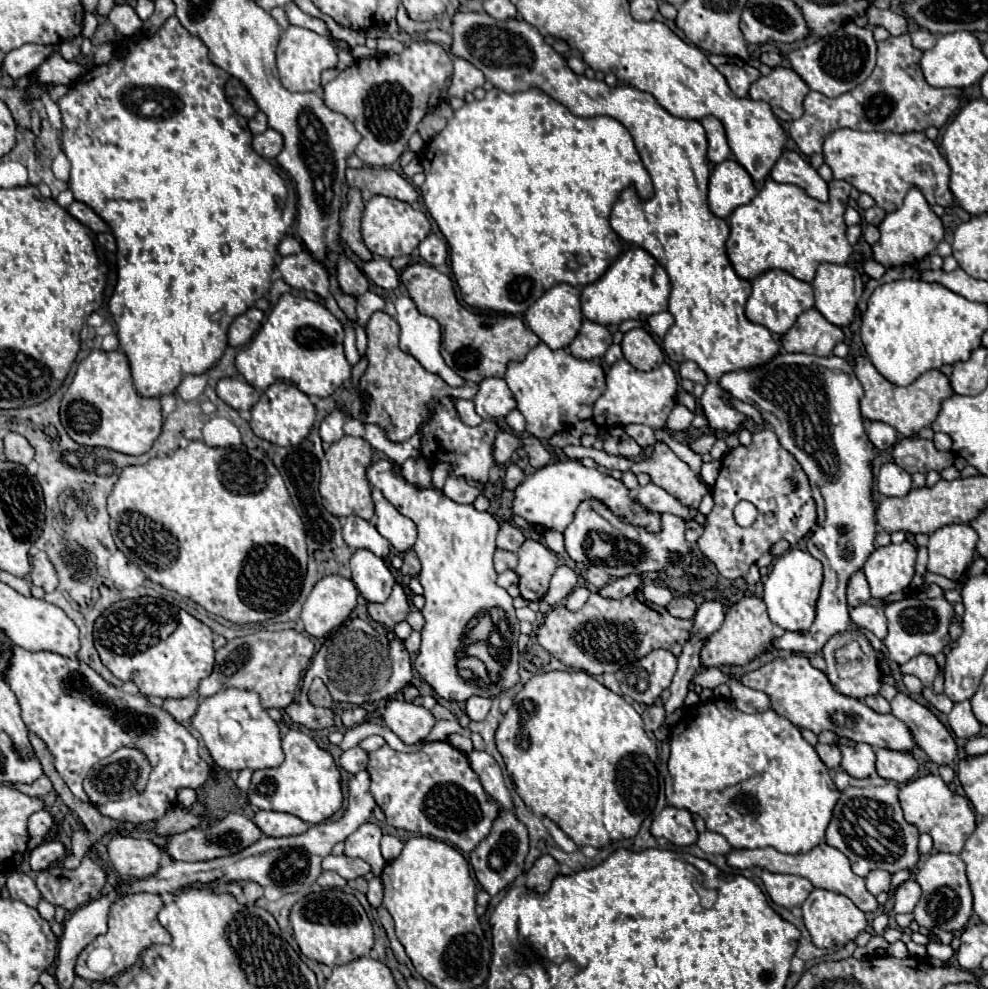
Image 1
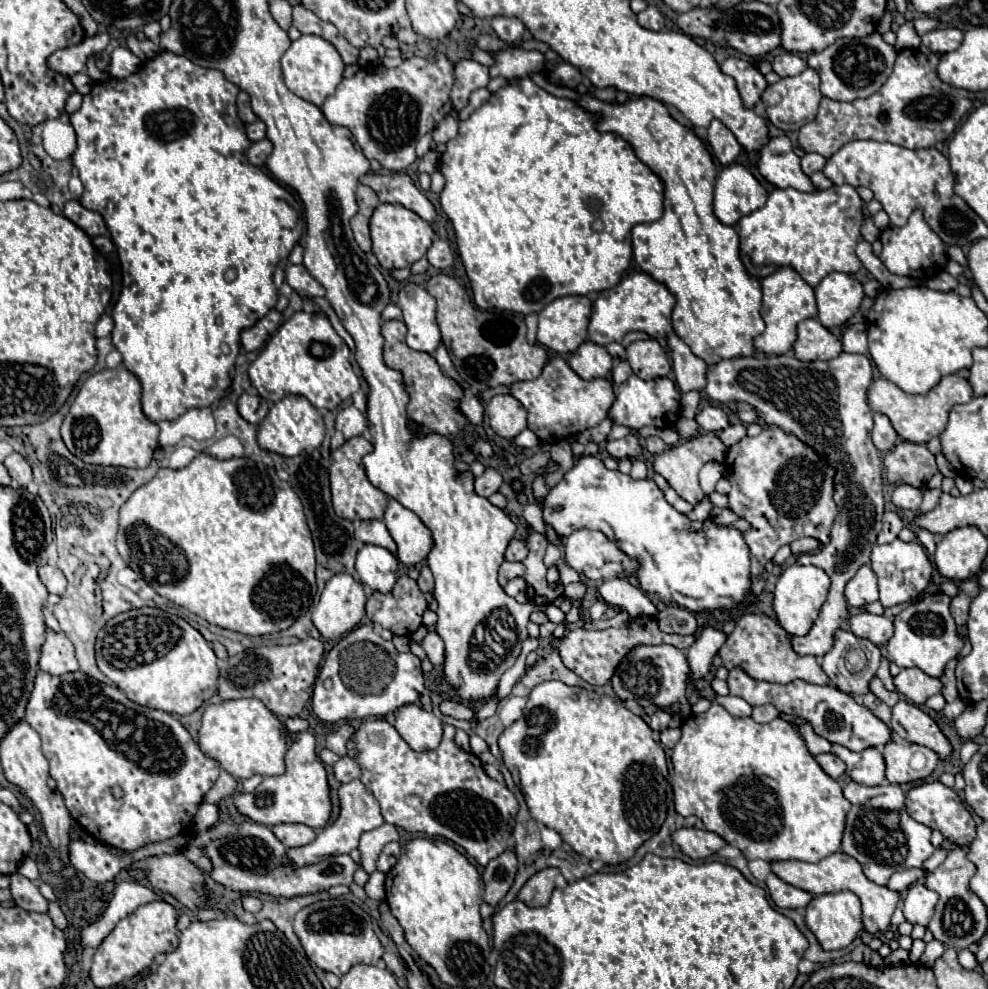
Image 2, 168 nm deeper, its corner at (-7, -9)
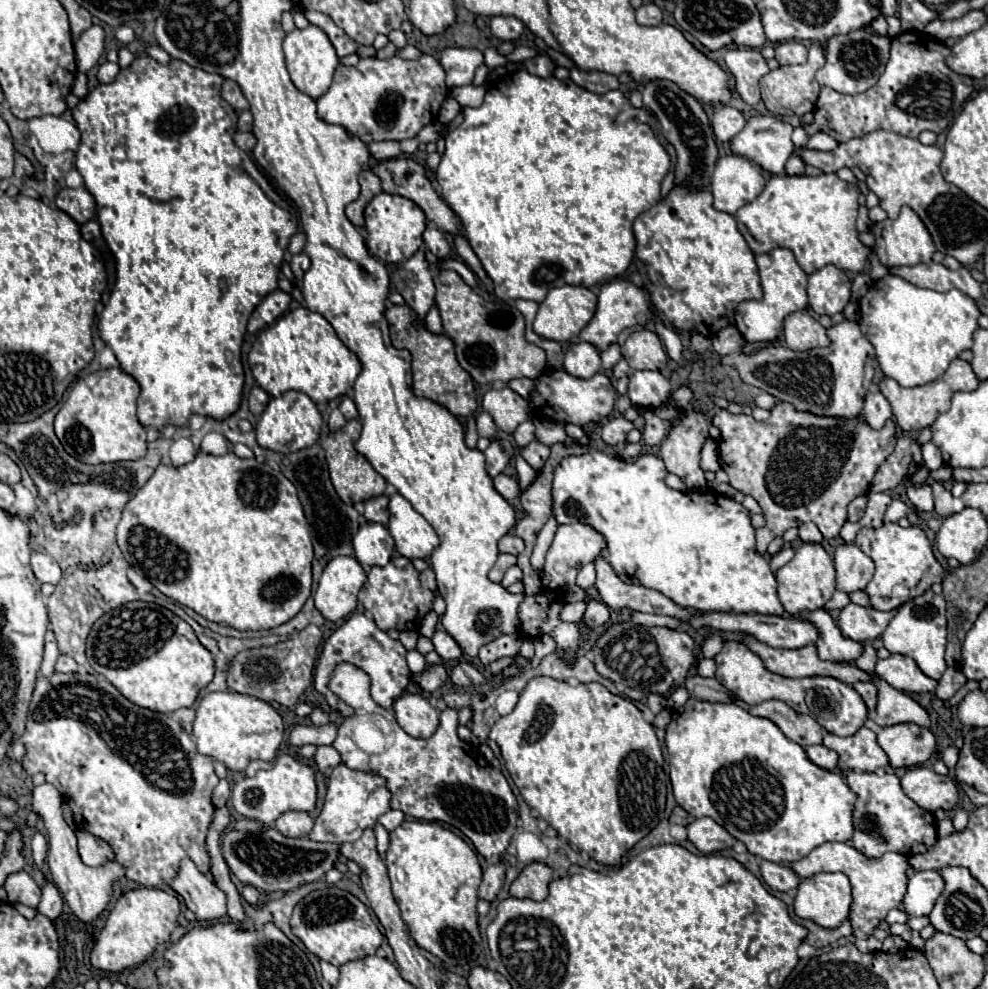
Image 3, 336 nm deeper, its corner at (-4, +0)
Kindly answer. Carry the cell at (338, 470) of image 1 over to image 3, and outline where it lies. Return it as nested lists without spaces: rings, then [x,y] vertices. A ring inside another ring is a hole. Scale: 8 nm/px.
[[[349,420],[341,430],[331,432],[329,438],[325,440],[325,454],[327,454],[327,464],[329,464],[329,474],[331,474],[331,482],[335,486],[335,492],[339,494],[339,498],[345,504],[355,504],[355,502],[365,502],[377,496],[385,494],[385,478],[379,476],[373,466],[365,460],[365,456],[361,456],[355,450],[355,442],[361,434],[361,424],[359,420]]]

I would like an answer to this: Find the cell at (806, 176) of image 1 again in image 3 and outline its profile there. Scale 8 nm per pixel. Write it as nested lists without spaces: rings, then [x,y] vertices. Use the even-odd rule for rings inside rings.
[[[755,116],[731,140],[731,150],[759,164],[763,170],[783,176],[785,164],[795,146],[791,142],[791,124],[775,116]]]

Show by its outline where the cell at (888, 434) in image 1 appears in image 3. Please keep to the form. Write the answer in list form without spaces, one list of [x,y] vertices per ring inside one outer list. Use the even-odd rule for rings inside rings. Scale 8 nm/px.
[[[873,390],[873,392],[869,392],[869,394],[865,396],[863,418],[865,418],[865,422],[867,422],[871,428],[875,428],[875,430],[883,428],[885,422],[887,422],[889,418],[893,418],[891,406],[889,406],[889,402],[885,400],[885,396],[883,396],[881,392]]]

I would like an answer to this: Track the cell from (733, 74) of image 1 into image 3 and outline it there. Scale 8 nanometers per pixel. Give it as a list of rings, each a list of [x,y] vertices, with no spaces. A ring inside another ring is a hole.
[[[727,50],[725,64],[735,76],[735,90],[747,104],[757,104],[761,100],[759,80],[769,72],[765,58],[759,50]]]

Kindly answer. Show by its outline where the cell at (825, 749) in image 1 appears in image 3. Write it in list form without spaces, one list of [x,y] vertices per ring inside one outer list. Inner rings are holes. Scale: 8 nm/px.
[[[809,746],[807,756],[811,762],[815,762],[817,766],[825,768],[825,770],[837,770],[837,752],[825,748],[825,746]]]

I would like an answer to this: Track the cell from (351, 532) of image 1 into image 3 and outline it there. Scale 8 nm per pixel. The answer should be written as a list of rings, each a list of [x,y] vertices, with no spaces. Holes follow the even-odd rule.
[[[387,496],[371,498],[365,502],[365,518],[367,522],[375,524],[389,524],[389,510],[387,510]]]

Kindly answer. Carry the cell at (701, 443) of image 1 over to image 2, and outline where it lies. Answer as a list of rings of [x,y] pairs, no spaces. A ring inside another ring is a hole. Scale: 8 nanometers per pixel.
[[[714,433],[696,435],[690,441],[678,443],[674,447],[666,449],[664,453],[660,453],[656,457],[656,461],[654,461],[654,471],[660,473],[670,483],[670,487],[676,489],[676,493],[680,493],[680,497],[684,497],[686,501],[690,501],[692,505],[696,505],[704,497],[704,491],[698,485],[698,473],[700,473],[702,465],[708,463],[708,461],[724,461],[726,451],[728,451],[726,445]]]

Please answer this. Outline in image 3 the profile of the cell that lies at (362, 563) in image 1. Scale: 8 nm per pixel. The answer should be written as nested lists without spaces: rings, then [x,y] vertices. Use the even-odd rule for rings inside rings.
[[[363,524],[353,538],[355,558],[361,566],[385,566],[391,560],[395,542],[385,526],[381,524]]]

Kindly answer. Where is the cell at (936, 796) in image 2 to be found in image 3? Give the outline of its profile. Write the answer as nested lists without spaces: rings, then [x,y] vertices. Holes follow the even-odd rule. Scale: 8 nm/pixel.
[[[909,768],[901,778],[903,792],[927,812],[953,810],[959,800],[955,782],[949,776],[941,776],[931,768]]]

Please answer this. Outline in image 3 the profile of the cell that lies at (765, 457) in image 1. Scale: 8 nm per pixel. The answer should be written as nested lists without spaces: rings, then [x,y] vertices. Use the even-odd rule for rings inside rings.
[[[777,402],[771,408],[769,420],[765,422],[757,422],[751,416],[733,416],[727,410],[717,410],[713,424],[721,430],[717,440],[719,462],[729,476],[729,484],[745,496],[753,496],[763,510],[765,526],[755,530],[759,554],[767,552],[767,544],[775,536],[781,536],[787,528],[799,528],[805,522],[815,522],[825,538],[839,536],[839,530],[847,518],[847,504],[855,496],[867,492],[875,470],[893,452],[897,440],[893,420],[889,420],[881,430],[873,430],[867,422],[857,418],[821,418],[809,412],[797,412],[787,402]]]

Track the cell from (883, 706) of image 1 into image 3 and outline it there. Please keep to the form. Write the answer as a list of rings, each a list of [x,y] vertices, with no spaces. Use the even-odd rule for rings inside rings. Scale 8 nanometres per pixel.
[[[855,682],[853,688],[861,694],[861,698],[865,700],[869,712],[873,714],[875,706],[877,706],[877,686],[875,686],[875,682]]]

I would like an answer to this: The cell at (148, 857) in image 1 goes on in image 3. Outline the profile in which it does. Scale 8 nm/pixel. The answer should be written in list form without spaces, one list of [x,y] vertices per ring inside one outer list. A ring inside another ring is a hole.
[[[183,858],[177,876],[169,884],[183,896],[187,908],[197,914],[197,920],[215,920],[227,914],[227,896],[219,890],[189,858]]]

